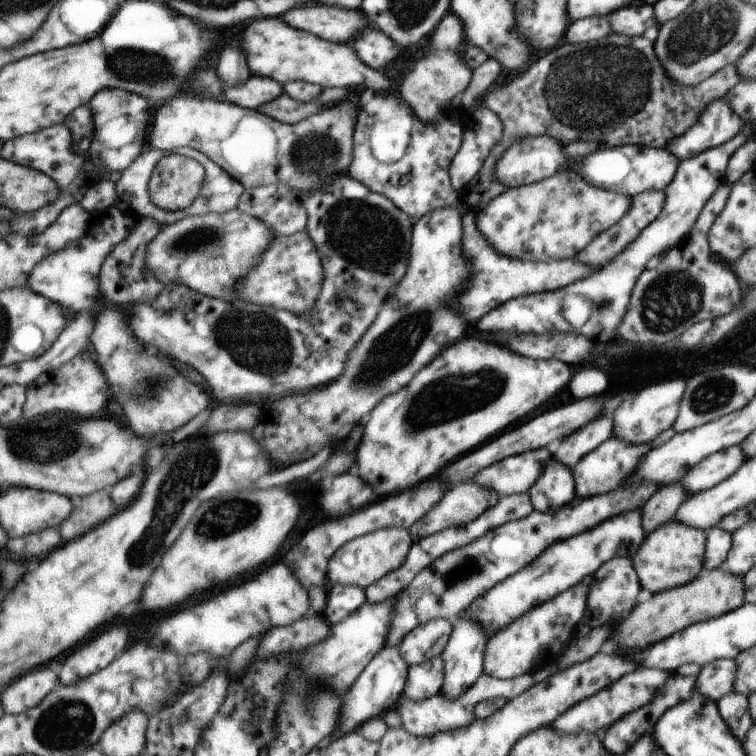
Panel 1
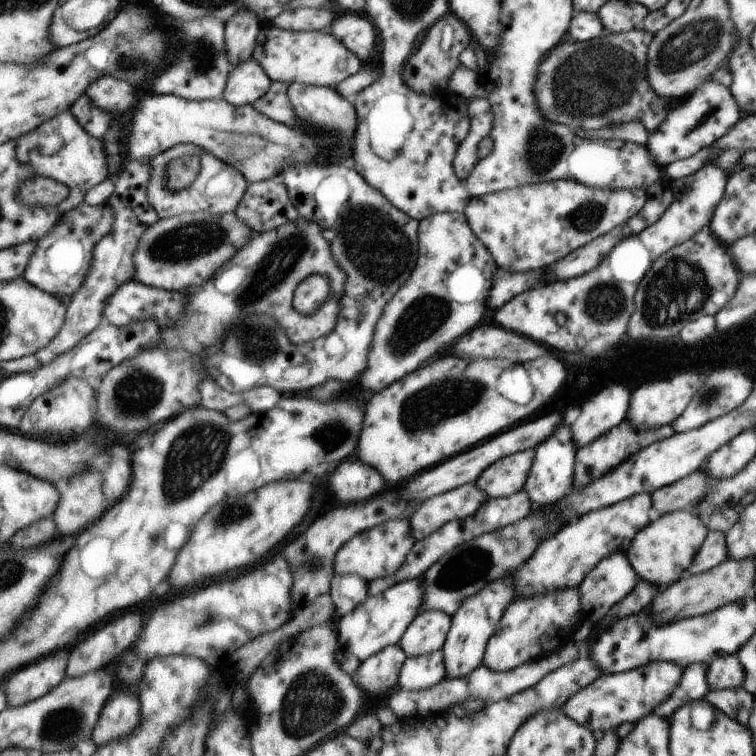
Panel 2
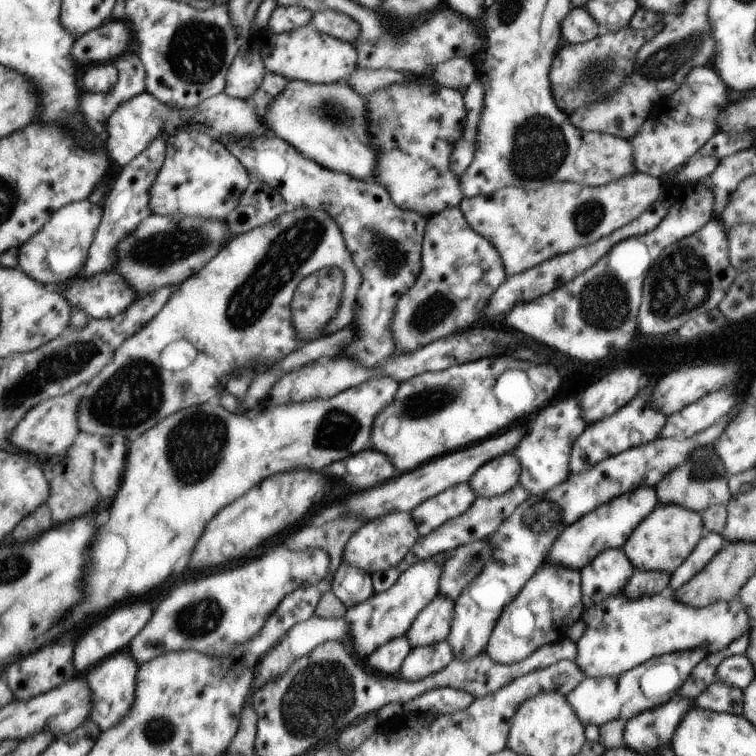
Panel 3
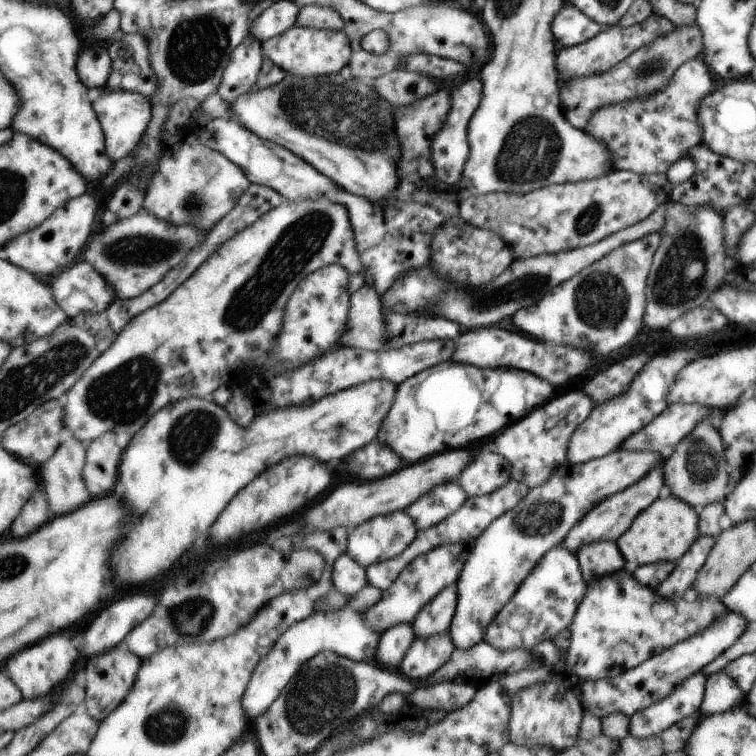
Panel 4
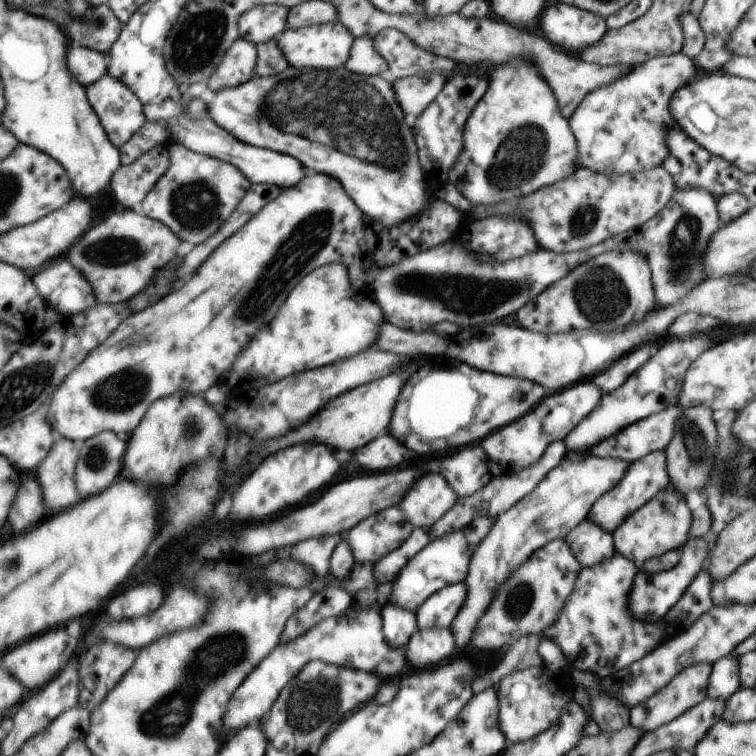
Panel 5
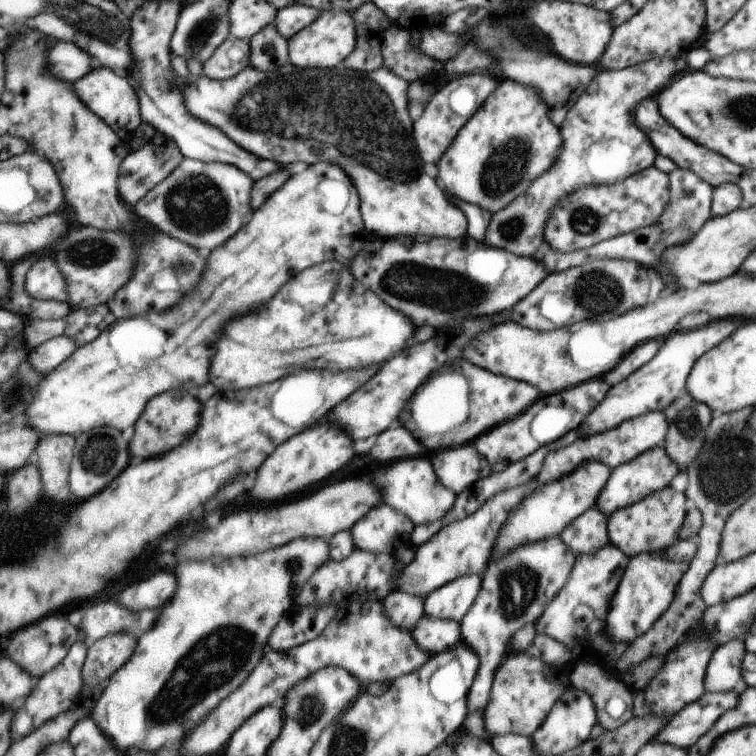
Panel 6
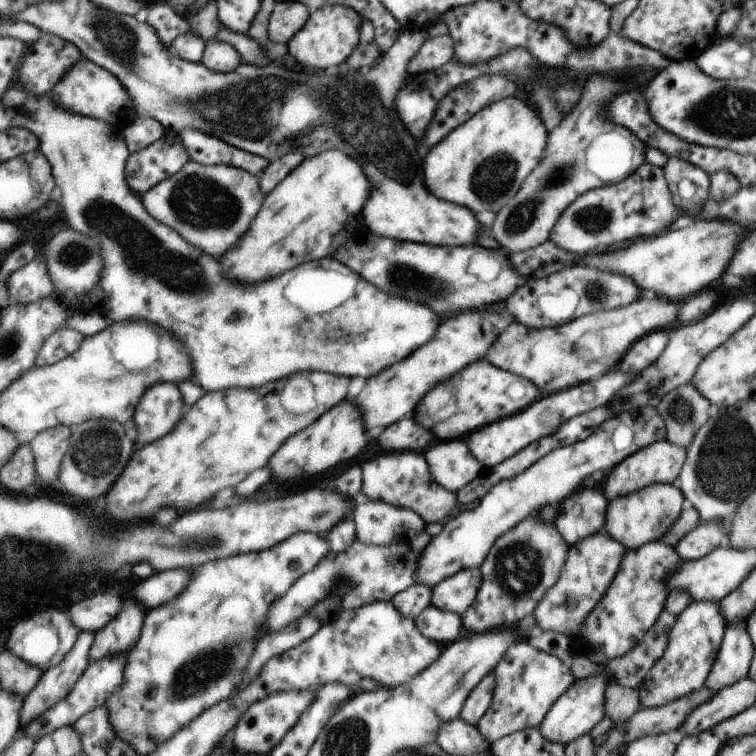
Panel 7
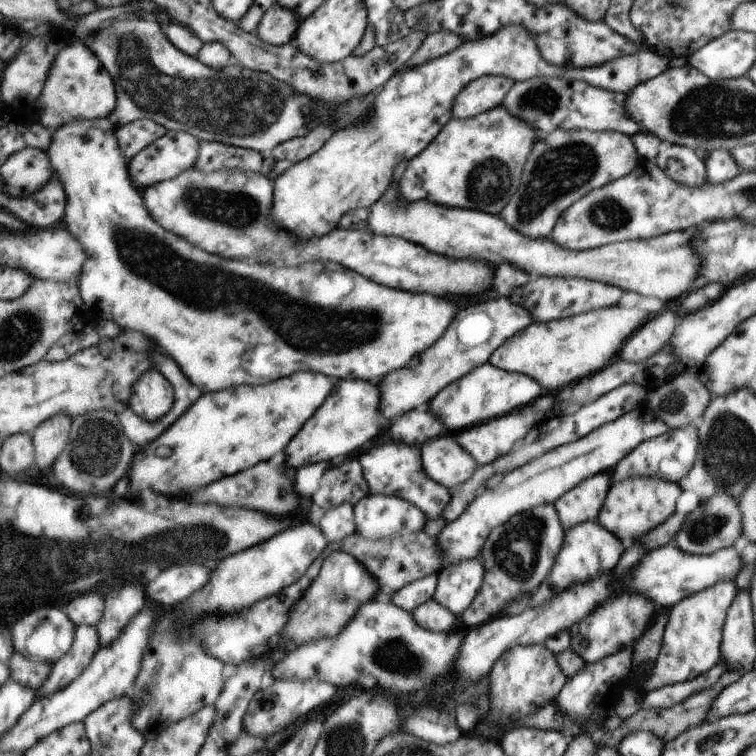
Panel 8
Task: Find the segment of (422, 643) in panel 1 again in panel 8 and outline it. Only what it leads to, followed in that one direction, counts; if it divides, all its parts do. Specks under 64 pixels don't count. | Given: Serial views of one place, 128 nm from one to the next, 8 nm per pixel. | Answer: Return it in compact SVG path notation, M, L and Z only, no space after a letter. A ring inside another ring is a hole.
M480 559L447 566L436 574L437 584L432 599L459 618L475 600L486 572Z

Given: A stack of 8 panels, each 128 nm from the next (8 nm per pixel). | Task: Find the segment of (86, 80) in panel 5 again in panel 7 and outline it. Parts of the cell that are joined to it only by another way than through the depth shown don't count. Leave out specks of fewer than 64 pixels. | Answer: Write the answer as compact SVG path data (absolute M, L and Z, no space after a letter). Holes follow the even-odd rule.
M44 33L39 42L31 45L29 54L18 70L16 81L20 81L23 86L31 90L37 96L45 96L47 92L52 92L81 62L83 54L78 46L73 42L63 40L60 36Z

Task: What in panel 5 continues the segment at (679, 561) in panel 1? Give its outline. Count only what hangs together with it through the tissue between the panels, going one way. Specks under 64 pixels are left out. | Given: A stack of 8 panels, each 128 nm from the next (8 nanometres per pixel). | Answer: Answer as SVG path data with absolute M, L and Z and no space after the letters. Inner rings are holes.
M660 490L651 501L628 517L619 529L613 530L612 542L615 544L616 554L629 559L640 570L645 561L651 561L652 558L661 557L679 548L687 538L689 522L691 516L682 494L674 490Z

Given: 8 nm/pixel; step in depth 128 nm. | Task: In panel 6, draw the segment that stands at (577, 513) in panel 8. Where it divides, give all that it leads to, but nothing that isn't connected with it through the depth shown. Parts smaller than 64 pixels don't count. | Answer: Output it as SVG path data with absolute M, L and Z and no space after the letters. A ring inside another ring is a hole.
M597 507L585 510L558 536L577 556L589 555L609 545L607 517Z

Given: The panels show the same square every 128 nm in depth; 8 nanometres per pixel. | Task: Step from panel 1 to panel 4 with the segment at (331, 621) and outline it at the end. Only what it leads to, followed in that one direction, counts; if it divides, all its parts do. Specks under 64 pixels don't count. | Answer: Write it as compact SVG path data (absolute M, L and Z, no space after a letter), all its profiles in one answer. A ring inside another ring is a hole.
M343 553L332 565L332 588L345 600L351 600L363 586L367 586L364 568Z

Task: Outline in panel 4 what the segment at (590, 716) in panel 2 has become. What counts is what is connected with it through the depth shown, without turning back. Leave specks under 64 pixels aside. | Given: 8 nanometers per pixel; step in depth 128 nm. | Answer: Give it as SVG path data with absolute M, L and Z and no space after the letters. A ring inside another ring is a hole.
M729 611L729 616L721 618L721 622L716 622L707 630L681 641L671 649L664 650L663 653L653 655L647 661L643 661L640 665L626 670L620 675L596 681L581 681L579 687L581 706L599 719L613 713L621 713L628 717L639 713L649 705L667 698L677 685L719 657L729 646L735 644L746 628L747 621L741 618L741 615Z

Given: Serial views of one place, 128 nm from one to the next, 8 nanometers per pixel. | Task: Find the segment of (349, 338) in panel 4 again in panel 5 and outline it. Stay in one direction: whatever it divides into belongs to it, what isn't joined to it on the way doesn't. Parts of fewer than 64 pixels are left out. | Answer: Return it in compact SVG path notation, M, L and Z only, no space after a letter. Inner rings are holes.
M388 321L379 326L377 342L373 349L401 354L401 356L414 356L417 354L441 354L445 351L445 340L433 332L415 332L395 327Z

